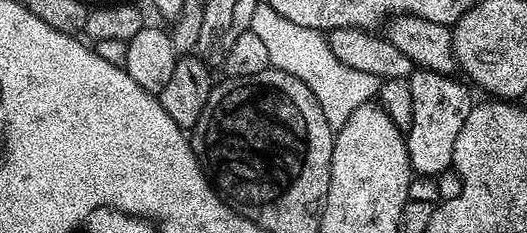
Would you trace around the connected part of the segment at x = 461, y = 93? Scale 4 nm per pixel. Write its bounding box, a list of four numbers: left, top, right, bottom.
[405,67,475,178]

